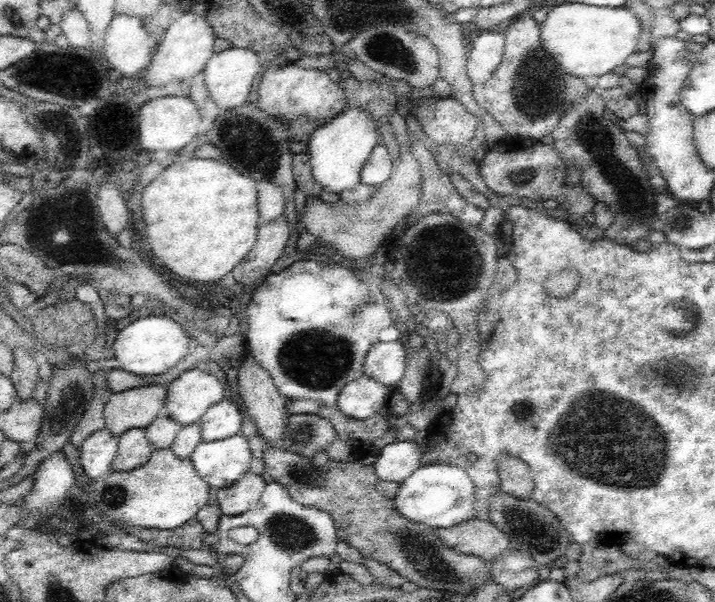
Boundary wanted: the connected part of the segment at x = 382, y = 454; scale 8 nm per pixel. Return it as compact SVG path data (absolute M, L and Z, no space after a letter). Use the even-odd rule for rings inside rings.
M391 442L376 454L377 459L373 465L380 480L402 482L425 463L420 460L424 456L418 452L414 442Z

